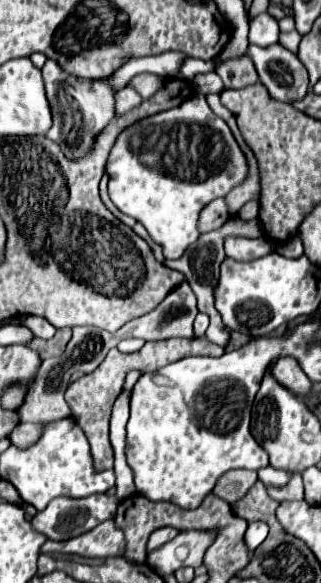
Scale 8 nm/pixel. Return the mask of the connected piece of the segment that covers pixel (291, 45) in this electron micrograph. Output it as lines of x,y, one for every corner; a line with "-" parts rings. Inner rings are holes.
291,31
291,33
281,33
279,37
279,43
283,43
283,47
291,49
293,53
299,49
299,43
301,43
301,35
297,31

